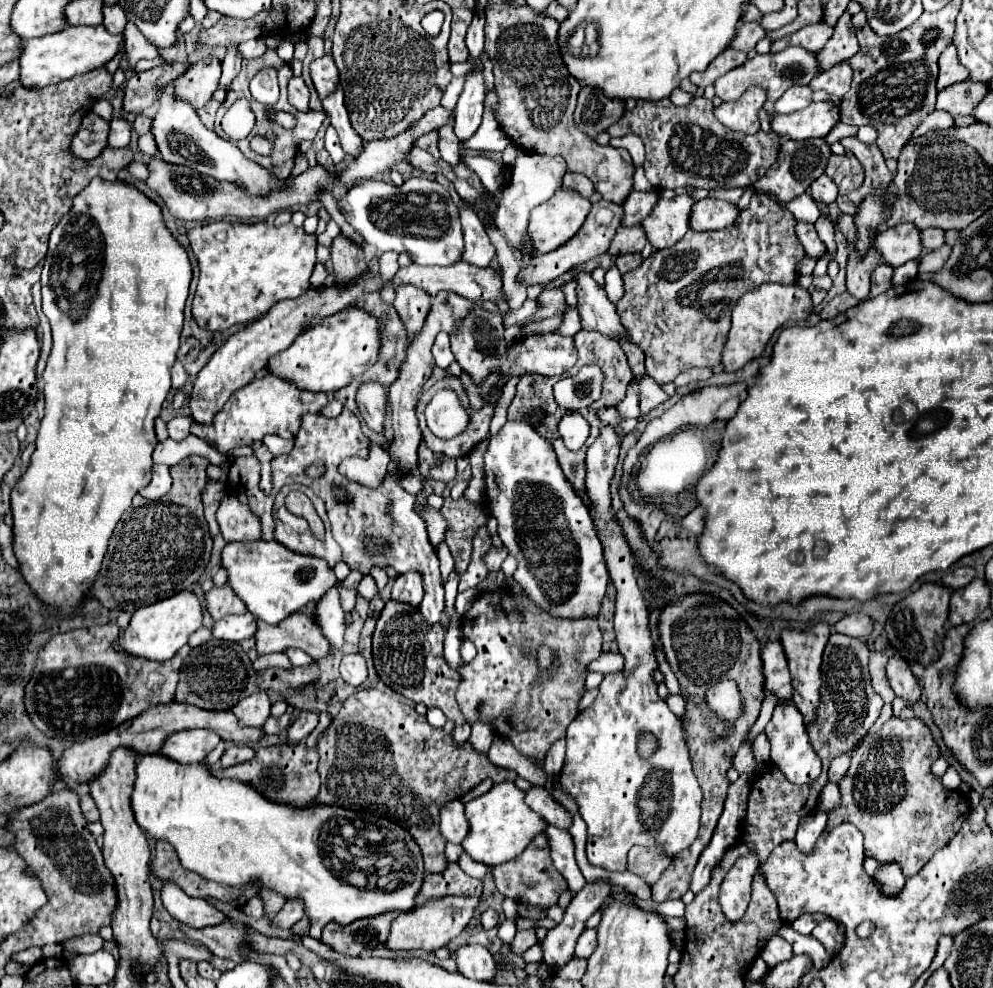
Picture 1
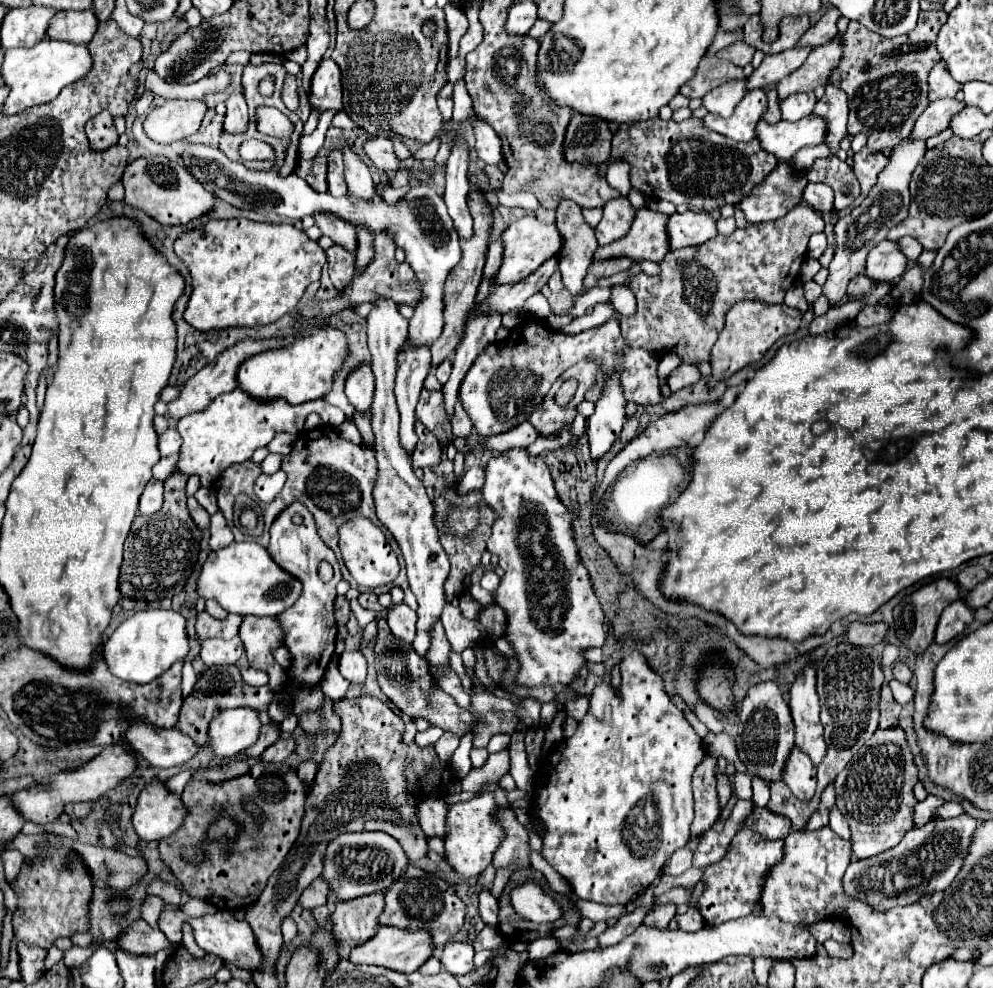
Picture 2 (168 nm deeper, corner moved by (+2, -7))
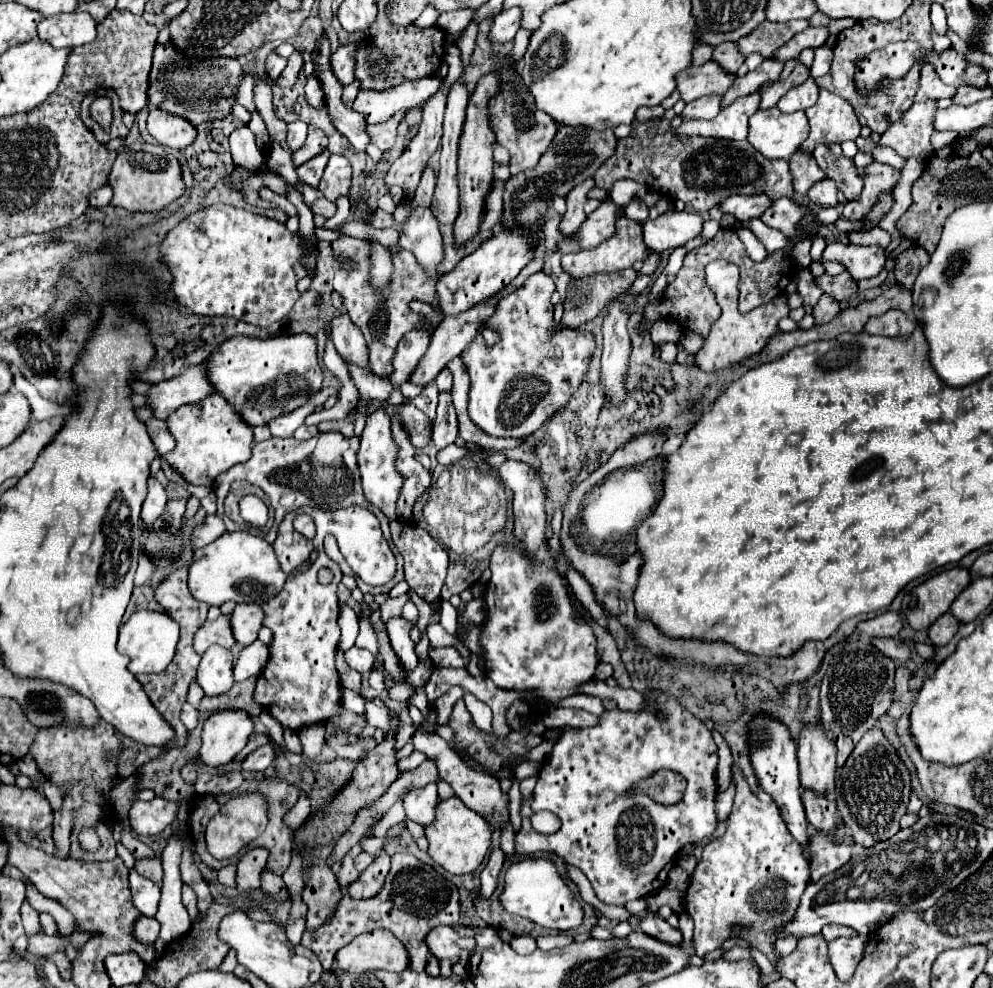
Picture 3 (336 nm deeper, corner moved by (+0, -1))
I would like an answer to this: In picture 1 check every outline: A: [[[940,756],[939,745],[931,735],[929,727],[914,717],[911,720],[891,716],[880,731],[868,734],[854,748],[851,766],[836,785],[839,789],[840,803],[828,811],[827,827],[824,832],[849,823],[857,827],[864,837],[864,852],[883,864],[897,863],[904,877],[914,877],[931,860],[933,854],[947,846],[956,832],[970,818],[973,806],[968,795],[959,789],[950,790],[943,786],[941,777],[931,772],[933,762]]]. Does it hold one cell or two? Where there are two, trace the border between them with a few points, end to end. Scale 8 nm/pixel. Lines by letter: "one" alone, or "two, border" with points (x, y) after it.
A: one

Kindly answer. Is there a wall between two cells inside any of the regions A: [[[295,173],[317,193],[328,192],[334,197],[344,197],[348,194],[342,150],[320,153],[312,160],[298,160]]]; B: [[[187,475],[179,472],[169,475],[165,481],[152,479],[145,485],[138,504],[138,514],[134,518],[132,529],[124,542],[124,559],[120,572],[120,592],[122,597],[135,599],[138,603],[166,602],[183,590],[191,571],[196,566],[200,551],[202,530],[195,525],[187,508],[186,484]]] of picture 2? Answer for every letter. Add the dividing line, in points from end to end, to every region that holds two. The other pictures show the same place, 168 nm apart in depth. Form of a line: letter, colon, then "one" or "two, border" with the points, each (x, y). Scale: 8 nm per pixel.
A: two, border (327, 154), (325, 181), (328, 191)
B: two, border (163, 481), (163, 502), (160, 509), (150, 515), (138, 513)

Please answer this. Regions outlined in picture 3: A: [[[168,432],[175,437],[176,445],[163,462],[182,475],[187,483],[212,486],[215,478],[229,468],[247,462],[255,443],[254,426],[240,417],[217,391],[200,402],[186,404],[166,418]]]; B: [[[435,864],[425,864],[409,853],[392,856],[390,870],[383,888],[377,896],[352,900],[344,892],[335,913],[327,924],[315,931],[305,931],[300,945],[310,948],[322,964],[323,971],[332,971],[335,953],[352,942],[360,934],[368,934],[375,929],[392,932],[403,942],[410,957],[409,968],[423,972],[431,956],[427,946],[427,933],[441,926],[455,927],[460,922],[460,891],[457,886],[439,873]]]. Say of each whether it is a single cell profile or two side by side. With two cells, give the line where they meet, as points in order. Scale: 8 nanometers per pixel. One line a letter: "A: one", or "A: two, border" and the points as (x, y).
A: one
B: one

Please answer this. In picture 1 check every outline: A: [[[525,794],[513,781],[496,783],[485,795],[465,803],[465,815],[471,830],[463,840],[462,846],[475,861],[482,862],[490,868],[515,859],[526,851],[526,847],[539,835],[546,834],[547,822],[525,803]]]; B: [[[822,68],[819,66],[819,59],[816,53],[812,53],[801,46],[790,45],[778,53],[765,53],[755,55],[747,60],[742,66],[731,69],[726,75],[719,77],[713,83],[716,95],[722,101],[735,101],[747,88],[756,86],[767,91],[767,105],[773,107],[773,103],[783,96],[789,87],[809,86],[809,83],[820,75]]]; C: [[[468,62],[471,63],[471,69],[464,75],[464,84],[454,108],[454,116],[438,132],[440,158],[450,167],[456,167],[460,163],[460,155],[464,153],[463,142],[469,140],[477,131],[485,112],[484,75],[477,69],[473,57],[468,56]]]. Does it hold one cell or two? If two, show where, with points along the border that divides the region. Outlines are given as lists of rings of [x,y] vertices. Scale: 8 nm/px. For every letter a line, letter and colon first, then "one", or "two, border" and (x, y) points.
A: one
B: one
C: two, border (453, 117), (453, 132), (462, 143)

